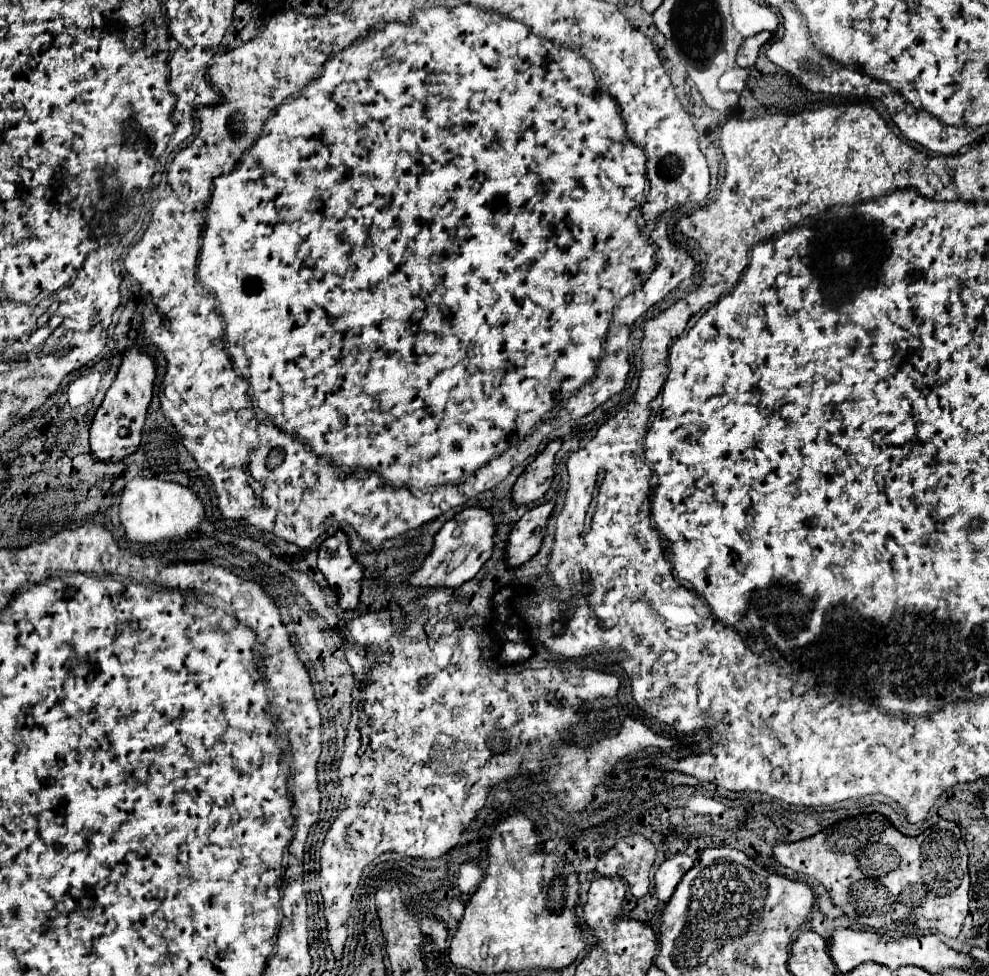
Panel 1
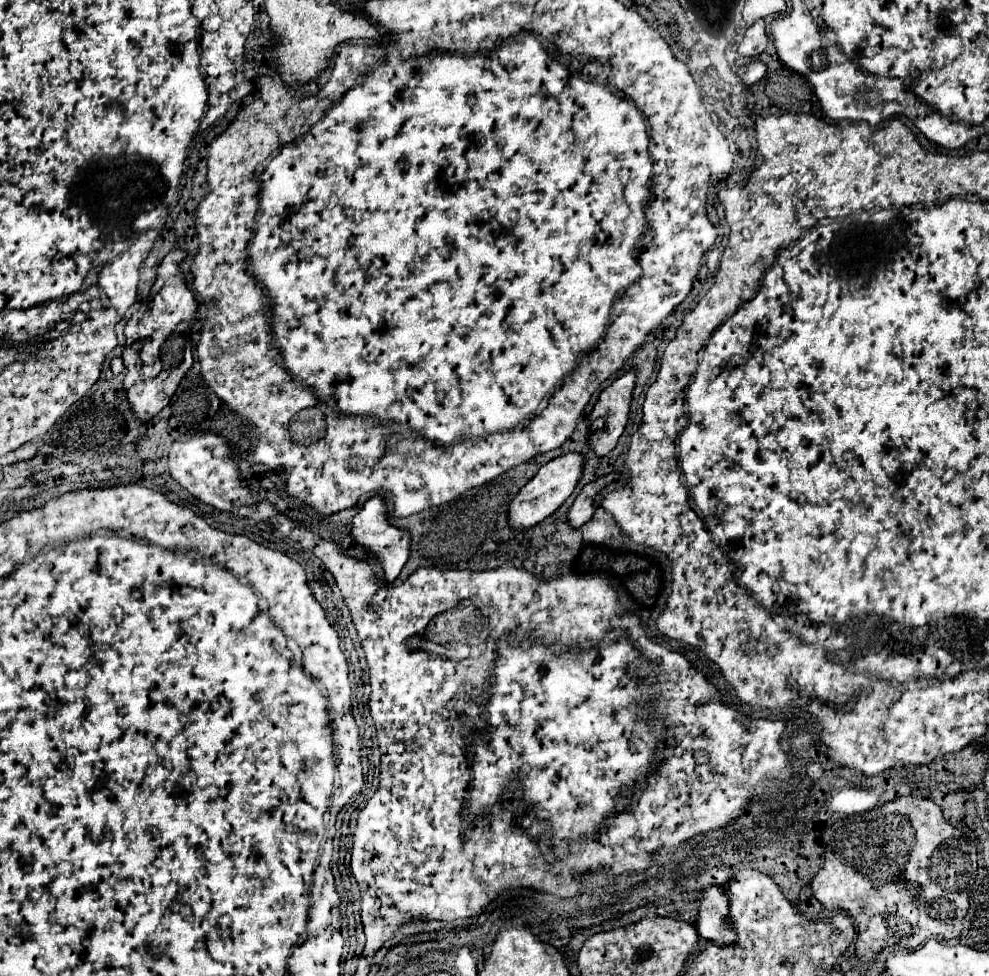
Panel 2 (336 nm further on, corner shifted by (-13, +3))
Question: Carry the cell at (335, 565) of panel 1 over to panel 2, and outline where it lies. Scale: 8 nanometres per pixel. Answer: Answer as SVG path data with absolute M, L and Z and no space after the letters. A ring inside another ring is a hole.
M383 496L369 498L365 502L365 506L361 508L361 512L355 514L351 536L355 538L357 544L363 544L367 550L371 550L377 556L377 560L381 562L381 566L385 570L387 582L393 582L401 574L401 570L403 570L403 566L409 558L409 532L405 532L403 528L393 526L387 520L387 506L385 506Z

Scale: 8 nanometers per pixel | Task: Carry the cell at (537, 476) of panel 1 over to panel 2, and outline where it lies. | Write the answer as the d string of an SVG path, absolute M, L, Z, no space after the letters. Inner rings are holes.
M629 370L601 392L589 416L591 420L589 444L597 456L609 454L615 448L617 440L621 438L629 420L629 404L635 382L637 382L637 372Z

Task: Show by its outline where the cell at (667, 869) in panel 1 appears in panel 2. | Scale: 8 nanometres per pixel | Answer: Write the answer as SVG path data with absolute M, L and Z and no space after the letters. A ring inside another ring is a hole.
M711 886L703 890L703 898L699 900L697 932L703 940L711 940L721 946L737 944L737 934L729 922L729 900L723 888Z

